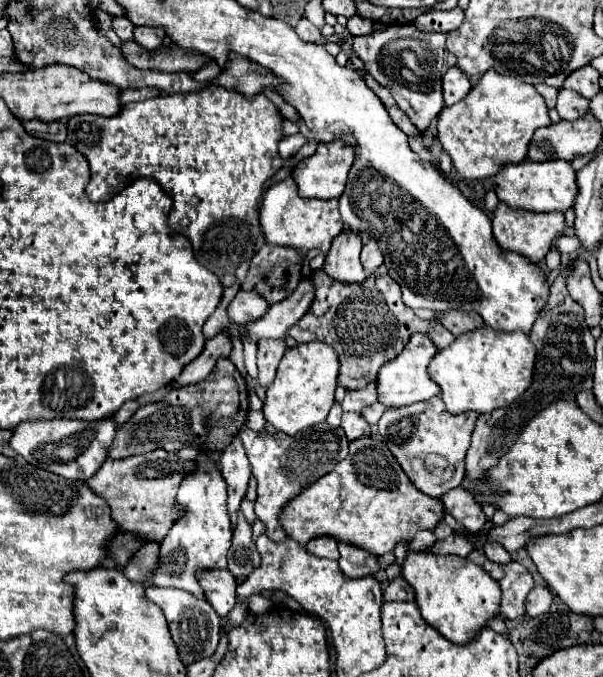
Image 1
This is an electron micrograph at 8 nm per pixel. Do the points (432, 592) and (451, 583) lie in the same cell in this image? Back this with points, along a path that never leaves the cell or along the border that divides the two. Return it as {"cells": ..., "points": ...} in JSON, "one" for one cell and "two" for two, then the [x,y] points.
{"cells":"one","points":[[432,585]]}

